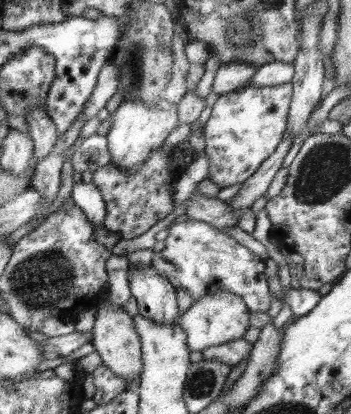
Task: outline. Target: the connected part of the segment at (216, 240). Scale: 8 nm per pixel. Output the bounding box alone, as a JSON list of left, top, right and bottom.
[151,218,271,312]

